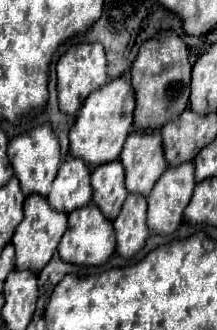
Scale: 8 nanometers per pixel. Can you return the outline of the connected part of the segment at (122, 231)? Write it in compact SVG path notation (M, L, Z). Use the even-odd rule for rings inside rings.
M128 194L118 218L114 220L116 252L122 258L132 258L150 236L146 224L146 198L142 194Z

